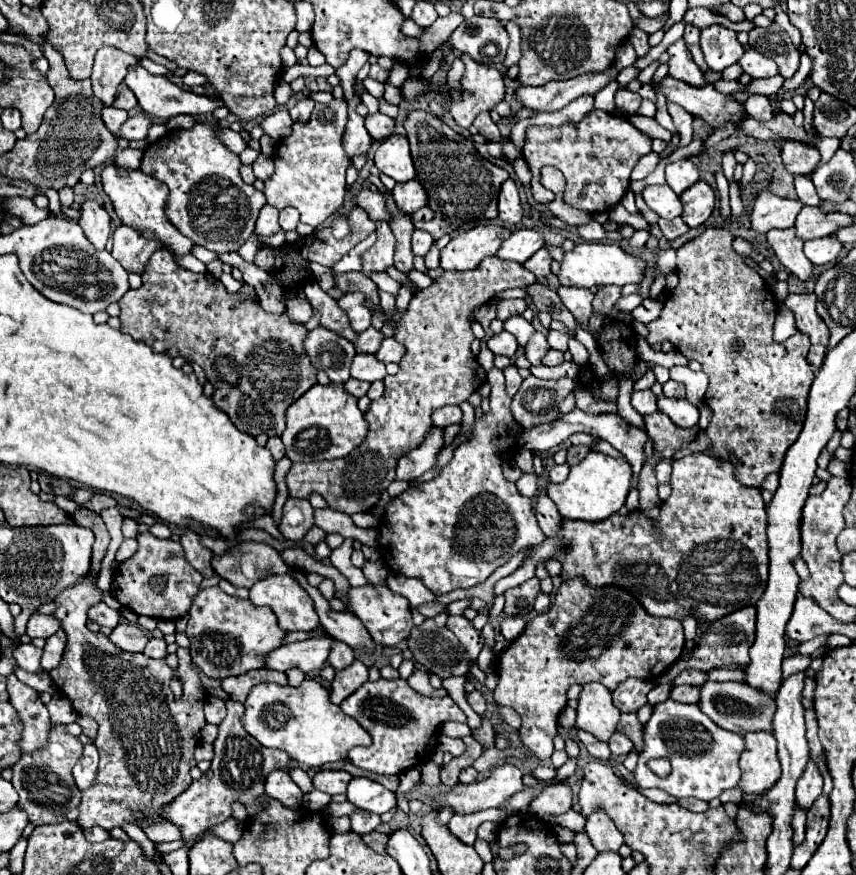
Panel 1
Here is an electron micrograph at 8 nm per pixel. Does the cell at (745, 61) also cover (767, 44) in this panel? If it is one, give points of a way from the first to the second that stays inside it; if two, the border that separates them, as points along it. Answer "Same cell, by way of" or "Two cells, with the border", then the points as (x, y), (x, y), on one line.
Two cells, with the border (747, 47), (757, 50), (759, 53), (762, 53), (765, 57), (771, 58), (778, 65), (778, 73)

